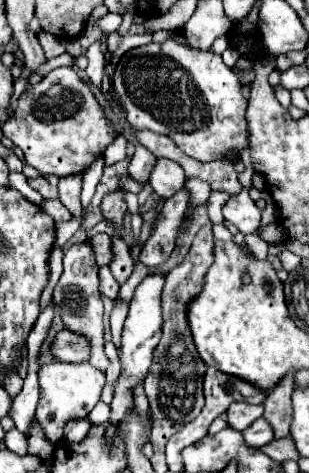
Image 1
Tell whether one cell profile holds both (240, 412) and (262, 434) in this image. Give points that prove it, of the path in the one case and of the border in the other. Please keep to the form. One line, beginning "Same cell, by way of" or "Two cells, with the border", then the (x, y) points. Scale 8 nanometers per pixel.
Two cells, with the border (242, 432), (244, 431), (244, 429), (247, 429), (250, 425), (252, 425), (252, 423), (254, 423), (256, 419), (262, 417)

